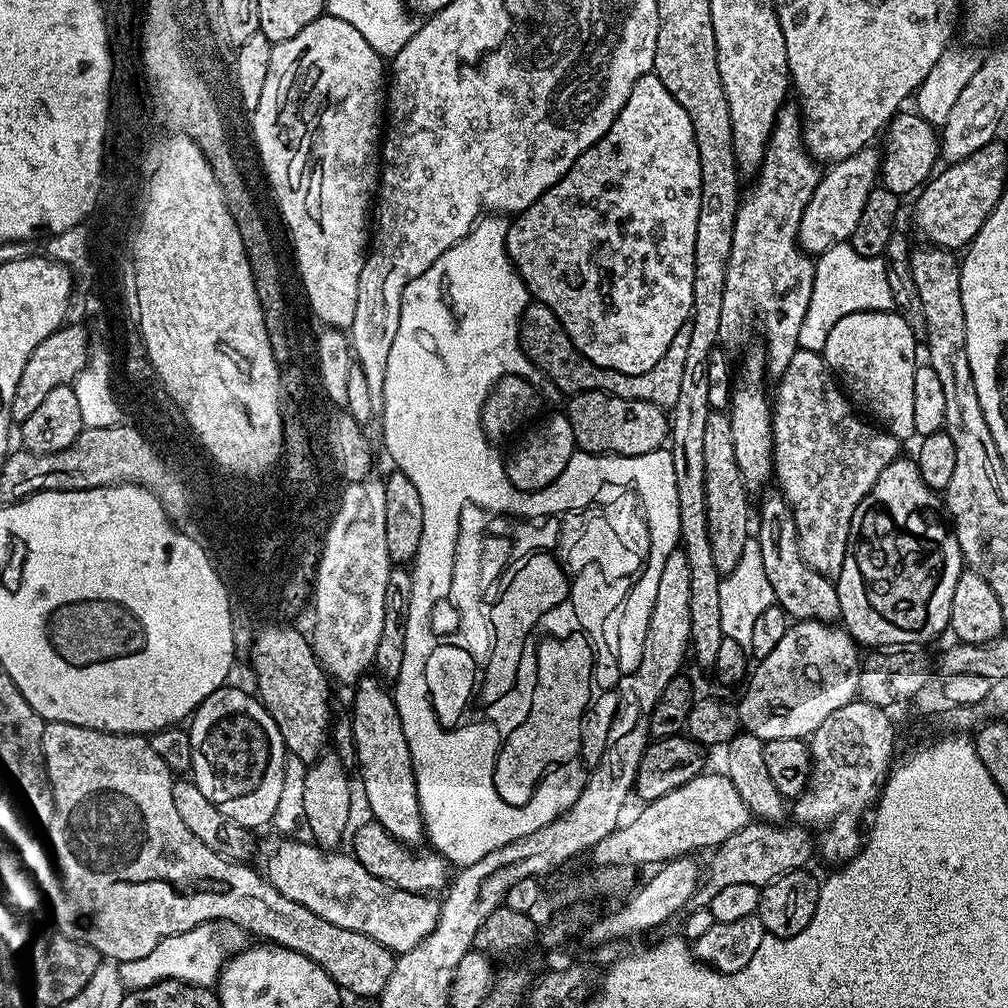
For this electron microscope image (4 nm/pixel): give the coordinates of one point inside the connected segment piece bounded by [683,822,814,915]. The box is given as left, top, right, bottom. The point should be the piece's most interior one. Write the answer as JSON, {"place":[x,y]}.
{"place":[761,852]}

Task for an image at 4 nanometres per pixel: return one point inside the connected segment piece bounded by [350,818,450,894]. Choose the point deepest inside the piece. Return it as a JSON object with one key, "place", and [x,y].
{"place":[386,858]}

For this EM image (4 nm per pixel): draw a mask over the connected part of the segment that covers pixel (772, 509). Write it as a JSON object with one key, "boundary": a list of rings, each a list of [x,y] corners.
{"boundary":[[[779,494],[765,495],[760,504],[760,529],[755,529],[754,538],[760,543],[762,550],[762,566],[766,569],[766,578],[770,582],[770,590],[774,590],[776,604],[793,621],[820,620],[824,624],[831,624],[840,620],[840,603],[838,590],[829,577],[818,574],[818,570],[810,570],[802,558],[802,550],[798,550],[798,532],[794,526],[792,511],[787,500]]]}

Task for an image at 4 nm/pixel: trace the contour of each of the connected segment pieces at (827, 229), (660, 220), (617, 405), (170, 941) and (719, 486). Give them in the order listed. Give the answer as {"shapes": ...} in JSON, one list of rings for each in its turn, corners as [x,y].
{"shapes":[[[[869,146],[856,152],[850,158],[835,161],[832,168],[823,173],[802,214],[802,222],[798,226],[798,241],[808,254],[819,254],[830,250],[830,246],[851,241],[854,226],[858,226],[858,218],[862,218],[862,206],[866,206],[866,198],[870,198],[873,188],[877,187],[880,175],[879,151]]],[[[654,74],[638,78],[630,90],[630,98],[614,118],[610,130],[594,146],[590,146],[570,166],[570,170],[557,184],[550,186],[522,213],[509,223],[504,245],[516,273],[528,288],[533,301],[550,306],[550,310],[564,327],[564,333],[574,342],[574,346],[590,362],[603,368],[618,370],[622,374],[646,374],[658,366],[658,358],[666,354],[674,334],[689,323],[694,298],[694,234],[698,234],[698,210],[702,198],[702,166],[698,162],[698,146],[694,142],[694,126],[690,126],[690,114],[682,110],[678,98],[662,86]]],[[[578,392],[566,407],[576,447],[594,456],[637,456],[665,447],[670,436],[668,412],[650,402],[618,398],[608,392]]],[[[211,920],[205,924],[194,926],[182,934],[167,936],[150,954],[145,954],[143,958],[134,958],[134,962],[126,962],[119,965],[120,977],[125,989],[137,992],[146,986],[154,986],[163,980],[181,980],[187,984],[202,984],[212,986],[219,981],[220,973],[225,964],[238,952],[243,952],[246,947],[246,933],[237,924],[231,924],[229,920]]],[[[714,410],[706,418],[706,431],[704,432],[702,445],[702,459],[706,466],[706,526],[708,527],[708,533],[710,534],[710,554],[714,557],[714,566],[716,569],[720,573],[726,574],[730,570],[734,570],[734,566],[738,566],[738,558],[742,558],[742,549],[746,546],[748,539],[750,539],[750,528],[748,532],[748,500],[750,500],[750,494],[744,489],[742,474],[738,474],[738,461],[734,458],[734,437],[730,431],[730,418],[728,417],[727,411]]]]}

